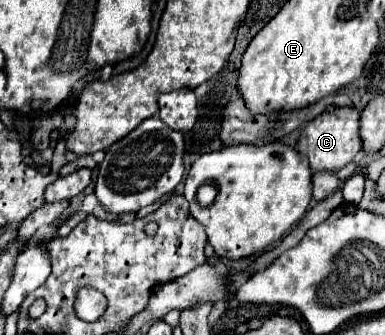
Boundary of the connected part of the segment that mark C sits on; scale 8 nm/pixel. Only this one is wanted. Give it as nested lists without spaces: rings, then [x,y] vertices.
[[[341,106],[335,112],[323,112],[317,118],[313,118],[299,136],[297,150],[309,158],[311,170],[321,172],[321,170],[341,170],[345,164],[353,162],[355,156],[361,152],[363,140],[359,140],[359,110],[353,106]]]

